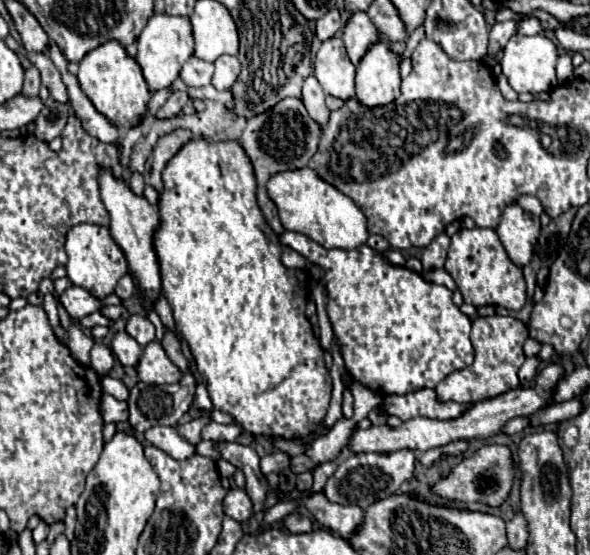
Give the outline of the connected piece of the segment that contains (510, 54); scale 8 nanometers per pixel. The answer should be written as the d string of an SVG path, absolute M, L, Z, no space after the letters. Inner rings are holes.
M516 34L510 38L510 42L504 46L504 58L502 58L502 72L506 74L510 86L520 92L530 92L534 96L542 92L552 92L558 86L556 80L556 62L558 62L558 50L552 40L548 40L542 34L536 36L522 36Z

